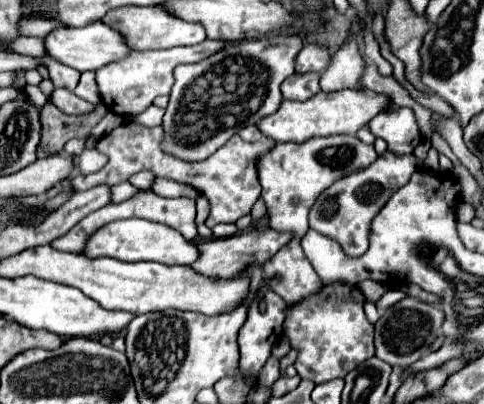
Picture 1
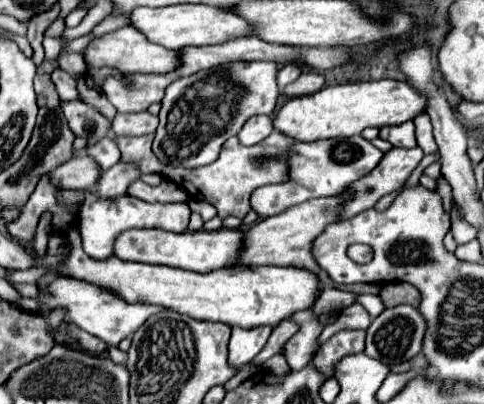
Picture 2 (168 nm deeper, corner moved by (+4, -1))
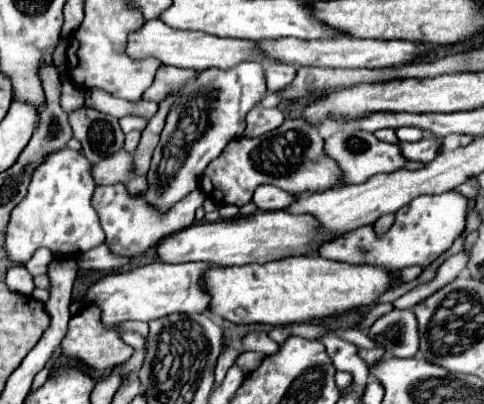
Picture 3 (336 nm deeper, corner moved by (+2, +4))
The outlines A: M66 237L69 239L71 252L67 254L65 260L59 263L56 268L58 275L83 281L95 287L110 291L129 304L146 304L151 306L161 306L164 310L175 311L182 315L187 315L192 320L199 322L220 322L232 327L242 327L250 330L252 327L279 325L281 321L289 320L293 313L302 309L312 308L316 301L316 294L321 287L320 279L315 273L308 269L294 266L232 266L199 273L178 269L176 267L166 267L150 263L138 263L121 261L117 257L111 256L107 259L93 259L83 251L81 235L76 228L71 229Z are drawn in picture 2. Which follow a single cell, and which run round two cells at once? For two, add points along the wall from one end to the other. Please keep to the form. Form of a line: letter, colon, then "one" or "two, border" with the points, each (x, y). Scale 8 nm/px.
A: one

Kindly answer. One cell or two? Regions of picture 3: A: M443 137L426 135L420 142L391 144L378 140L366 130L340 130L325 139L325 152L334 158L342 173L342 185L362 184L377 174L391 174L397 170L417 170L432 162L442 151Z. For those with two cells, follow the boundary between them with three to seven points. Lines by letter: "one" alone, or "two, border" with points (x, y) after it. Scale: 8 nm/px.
A: two, border (400, 143), (400, 151), (407, 158), (419, 161), (422, 164)

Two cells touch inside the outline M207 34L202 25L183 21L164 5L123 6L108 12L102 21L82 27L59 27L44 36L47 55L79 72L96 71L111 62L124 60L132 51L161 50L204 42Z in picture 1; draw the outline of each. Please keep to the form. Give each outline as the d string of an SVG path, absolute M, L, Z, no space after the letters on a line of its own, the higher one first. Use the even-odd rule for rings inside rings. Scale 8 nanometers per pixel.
M164 5L156 6L123 6L108 12L102 19L104 24L119 30L132 51L161 50L166 48L190 46L204 42L207 34L202 25L196 22L183 21L170 12Z
M102 21L92 22L82 27L59 27L44 36L44 49L47 55L53 57L63 65L75 68L79 72L96 71L111 62L124 60L132 48L127 45L126 39L119 30L107 26Z

